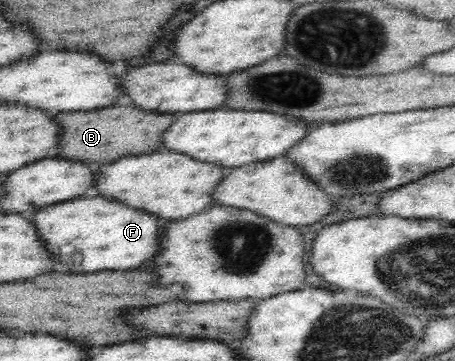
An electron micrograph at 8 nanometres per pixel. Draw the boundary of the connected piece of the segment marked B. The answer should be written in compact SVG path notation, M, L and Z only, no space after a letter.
M118 103L92 111L51 113L60 126L59 143L50 156L63 160L78 160L89 165L106 165L130 155L156 152L162 149L160 135L175 120L173 114L140 111L132 105Z

